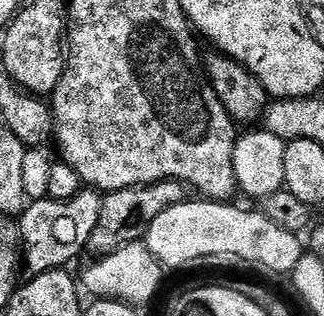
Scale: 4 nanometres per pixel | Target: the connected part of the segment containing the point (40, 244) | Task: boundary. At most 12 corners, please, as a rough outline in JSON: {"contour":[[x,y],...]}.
{"contour":[[33,199],[18,220],[32,276],[92,243],[104,201]]}

